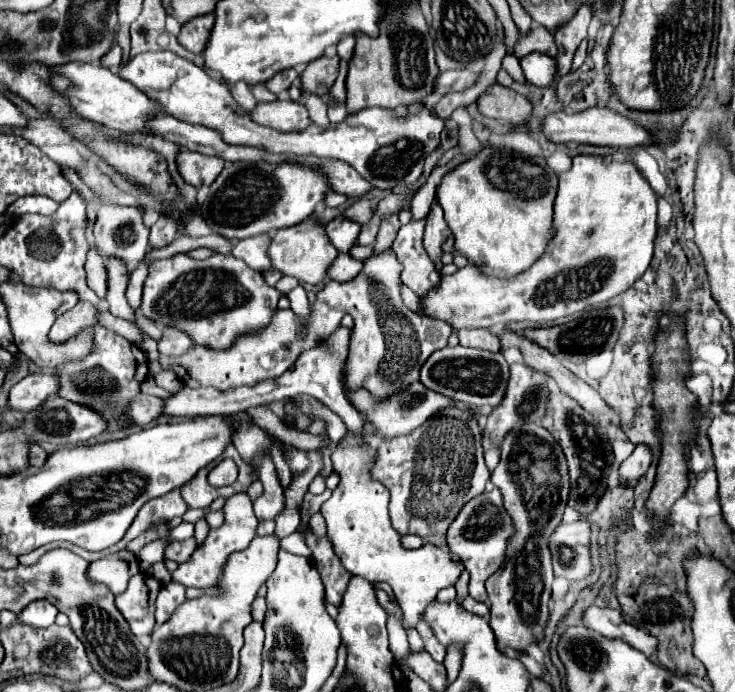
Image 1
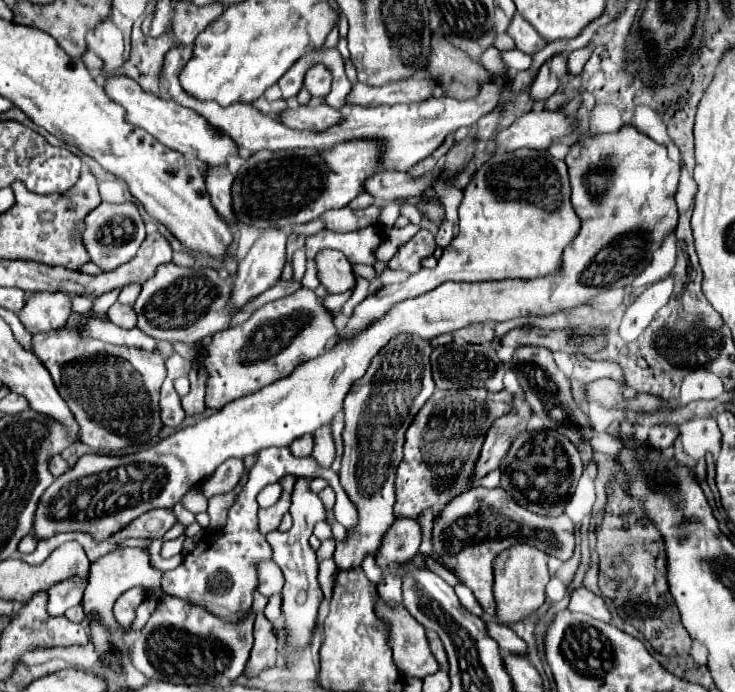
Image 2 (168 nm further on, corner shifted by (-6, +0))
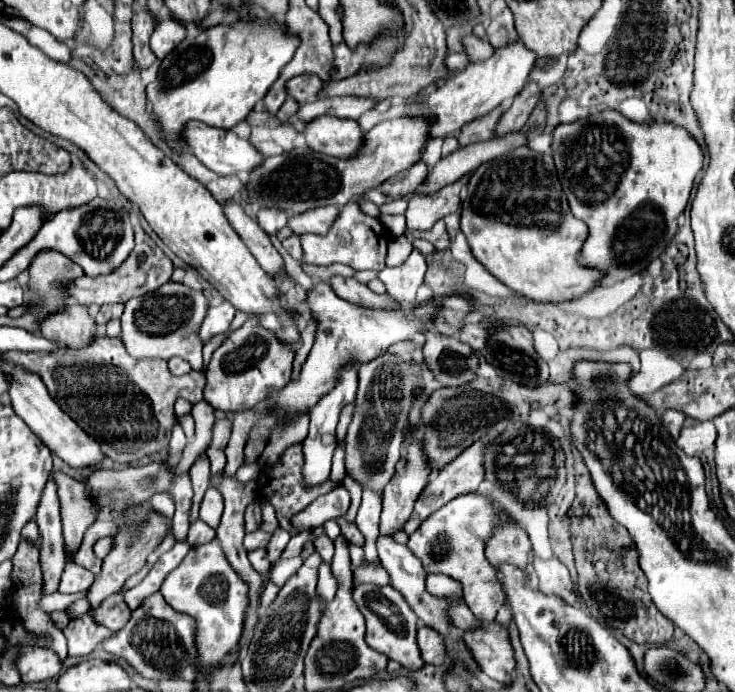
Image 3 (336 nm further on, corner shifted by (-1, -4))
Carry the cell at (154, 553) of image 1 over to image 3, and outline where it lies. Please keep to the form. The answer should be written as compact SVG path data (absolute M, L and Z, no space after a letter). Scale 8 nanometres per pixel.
M197 520L191 524L189 528L189 536L187 536L187 544L189 546L197 546L197 544L205 544L209 540L215 538L215 530L211 526L207 526L205 522Z

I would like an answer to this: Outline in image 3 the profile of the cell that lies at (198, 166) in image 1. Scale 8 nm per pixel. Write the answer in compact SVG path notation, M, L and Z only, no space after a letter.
M235 202L225 204L225 216L231 222L231 226L235 228L235 232L241 236L241 240L247 244L247 248L251 250L251 254L255 256L259 266L265 268L265 272L269 276L273 276L273 278L287 276L281 254L275 250L269 236L259 228L259 224L255 220L251 220L243 212L241 206L237 206Z

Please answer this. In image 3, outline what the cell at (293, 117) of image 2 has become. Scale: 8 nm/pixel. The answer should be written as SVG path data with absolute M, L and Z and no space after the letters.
M319 116L303 130L311 150L333 158L351 158L363 146L363 130L355 120Z

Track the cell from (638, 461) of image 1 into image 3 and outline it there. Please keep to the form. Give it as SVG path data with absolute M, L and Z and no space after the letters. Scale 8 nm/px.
M667 410L661 418L663 418L663 424L667 426L667 430L671 432L671 436L677 438L679 432L681 432L681 426L685 422L685 414L683 412L677 412L677 410Z

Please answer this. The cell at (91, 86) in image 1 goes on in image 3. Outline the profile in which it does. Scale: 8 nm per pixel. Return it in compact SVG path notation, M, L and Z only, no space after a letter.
M189 122L183 130L183 138L189 146L189 150L213 172L221 176L231 176L239 172L251 172L253 168L261 166L265 156L247 140L237 136L233 130L223 130L223 128L213 128L203 122Z

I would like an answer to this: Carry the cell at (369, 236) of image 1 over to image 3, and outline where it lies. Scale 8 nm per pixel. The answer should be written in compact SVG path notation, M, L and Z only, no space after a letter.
M381 216L381 222L393 236L401 236L405 230L405 216Z

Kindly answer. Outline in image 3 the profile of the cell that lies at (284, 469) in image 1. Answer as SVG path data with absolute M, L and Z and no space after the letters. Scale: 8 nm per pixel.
M361 584L353 590L353 600L357 602L357 608L361 610L361 614L365 616L365 624L367 624L367 634L365 634L365 642L385 654L391 660L397 660L401 666L409 668L409 670L419 670L423 666L417 642L415 642L415 624L417 624L417 616L415 612L409 608L407 600L401 596L401 592L397 592L391 584L387 586L373 586L373 584Z

